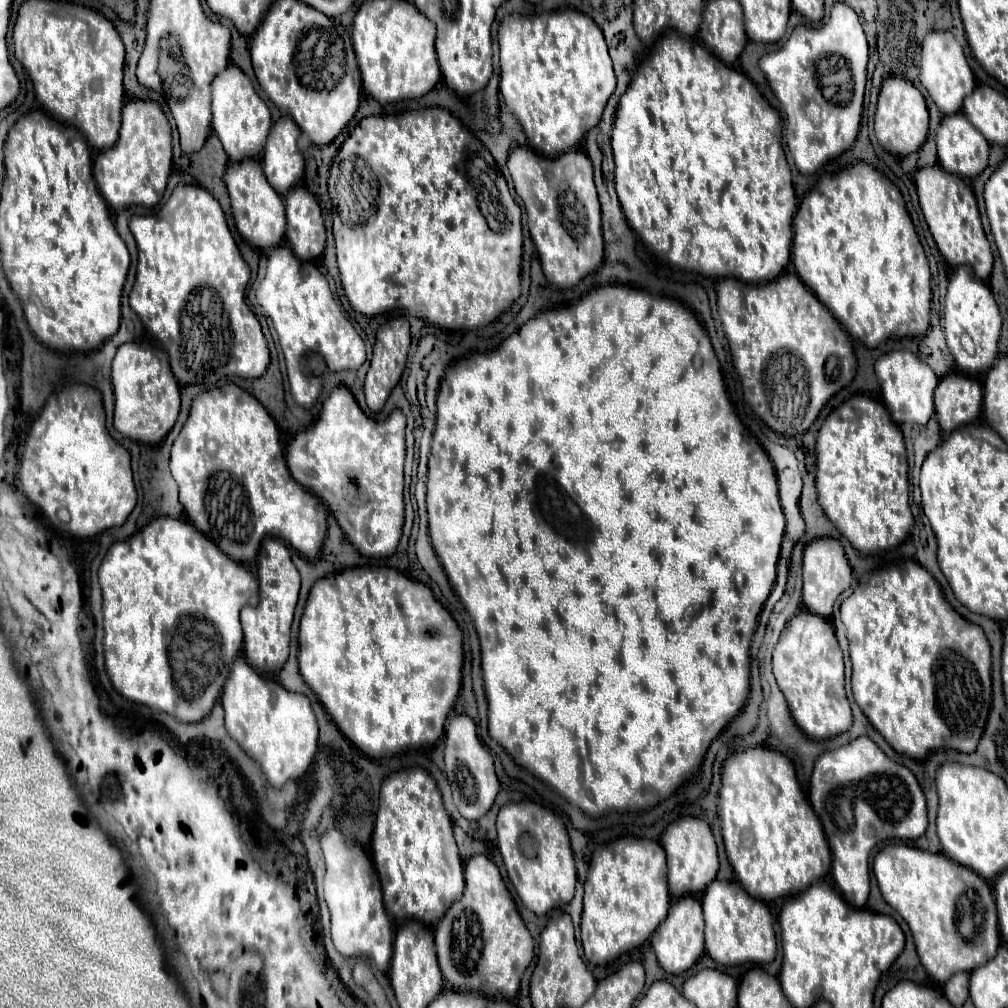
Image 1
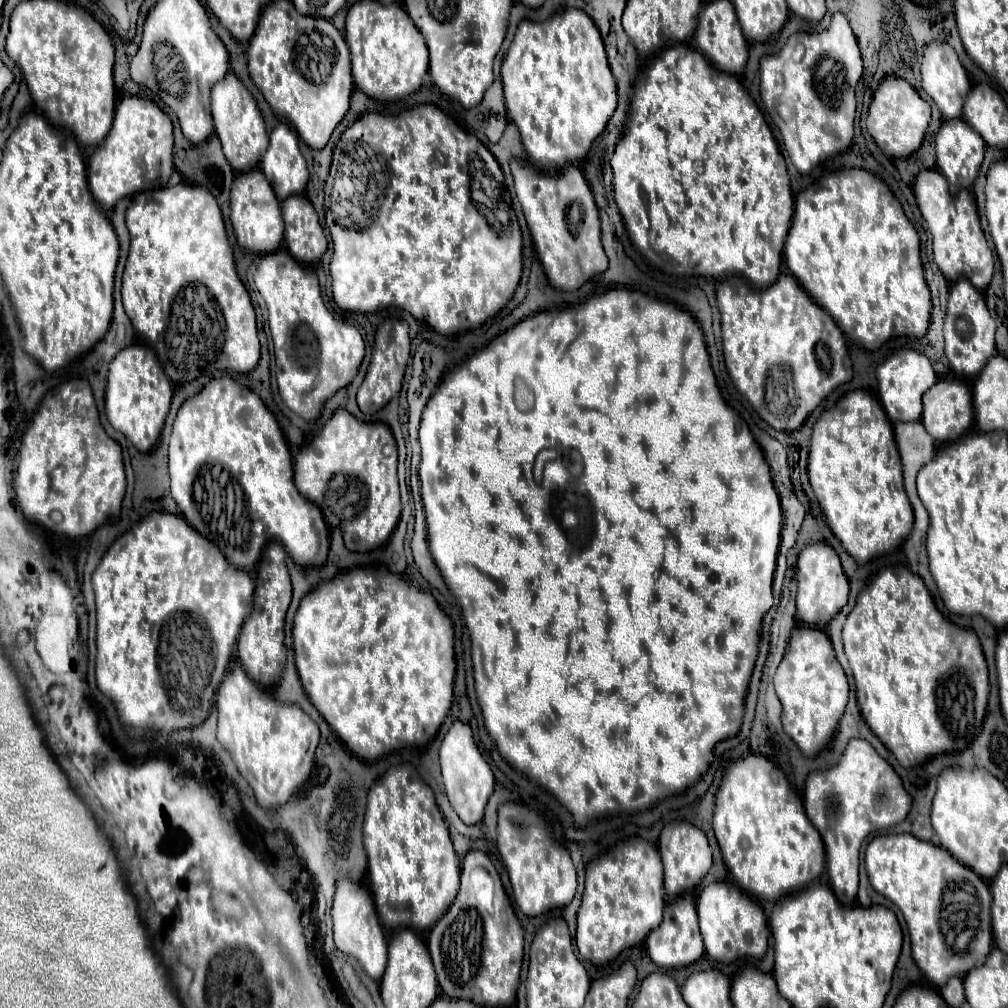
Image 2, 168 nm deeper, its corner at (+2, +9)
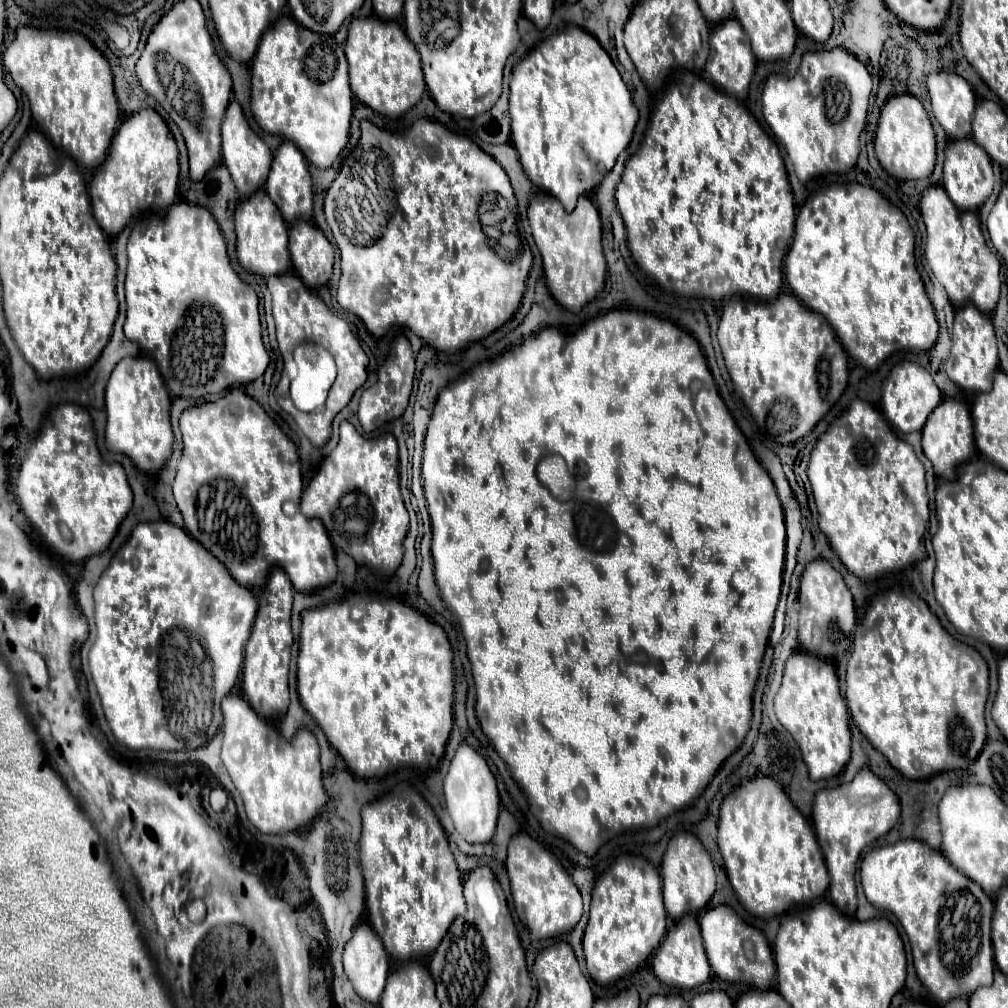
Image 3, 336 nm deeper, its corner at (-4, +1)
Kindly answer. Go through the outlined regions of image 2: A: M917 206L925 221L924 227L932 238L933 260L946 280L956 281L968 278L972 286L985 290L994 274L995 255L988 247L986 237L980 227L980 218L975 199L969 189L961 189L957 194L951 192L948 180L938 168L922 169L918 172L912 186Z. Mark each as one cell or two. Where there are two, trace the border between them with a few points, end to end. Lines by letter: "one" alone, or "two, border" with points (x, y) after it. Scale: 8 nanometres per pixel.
A: one

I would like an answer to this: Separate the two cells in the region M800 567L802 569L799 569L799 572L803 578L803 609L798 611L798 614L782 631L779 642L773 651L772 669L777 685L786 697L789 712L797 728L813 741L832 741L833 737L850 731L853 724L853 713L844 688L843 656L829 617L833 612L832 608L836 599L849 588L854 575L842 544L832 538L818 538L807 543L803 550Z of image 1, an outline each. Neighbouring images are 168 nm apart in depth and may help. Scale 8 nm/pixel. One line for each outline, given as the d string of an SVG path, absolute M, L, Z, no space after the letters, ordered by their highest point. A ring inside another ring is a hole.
M818 538L807 543L800 567L802 569L799 569L799 572L803 578L803 609L811 615L818 615L821 619L829 619L836 599L849 588L854 578L842 544L832 538Z
M801 609L786 625L773 651L772 669L777 685L786 697L789 712L797 728L813 741L832 741L833 737L850 731L853 724L853 713L844 688L845 665L834 634L835 631L829 619L821 619L818 615L811 615L810 612Z

